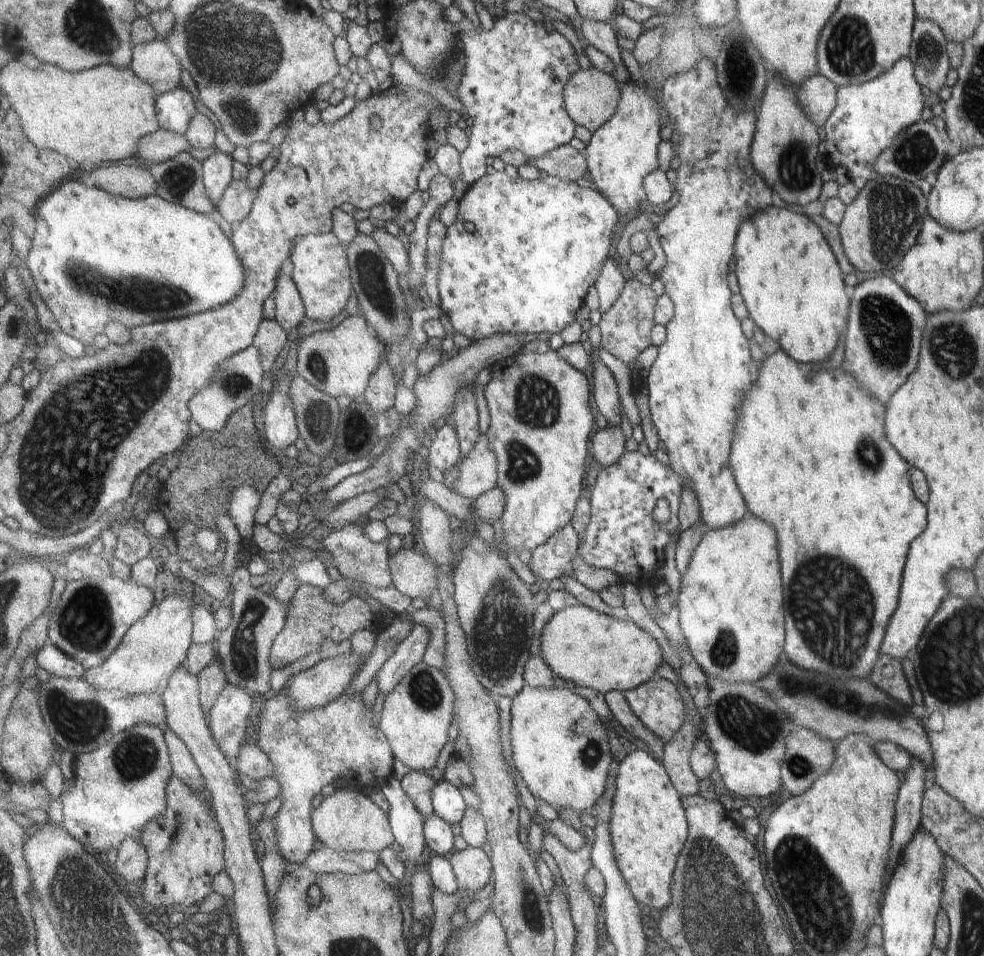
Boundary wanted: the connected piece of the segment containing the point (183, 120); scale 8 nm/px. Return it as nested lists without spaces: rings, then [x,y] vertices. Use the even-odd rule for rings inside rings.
[[[184,87],[157,97],[157,109],[161,129],[186,136],[190,122],[199,112],[193,94]]]

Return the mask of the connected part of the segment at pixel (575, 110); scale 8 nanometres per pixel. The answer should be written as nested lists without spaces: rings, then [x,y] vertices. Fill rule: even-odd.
[[[595,67],[581,69],[574,74],[566,88],[567,112],[574,121],[591,132],[597,132],[603,124],[613,119],[619,110],[619,101],[622,99],[622,84],[613,75],[598,70]]]

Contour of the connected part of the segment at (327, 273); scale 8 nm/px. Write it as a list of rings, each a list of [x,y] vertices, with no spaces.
[[[333,232],[299,237],[293,245],[292,278],[306,306],[306,316],[318,322],[331,322],[339,316],[354,292],[347,246]]]

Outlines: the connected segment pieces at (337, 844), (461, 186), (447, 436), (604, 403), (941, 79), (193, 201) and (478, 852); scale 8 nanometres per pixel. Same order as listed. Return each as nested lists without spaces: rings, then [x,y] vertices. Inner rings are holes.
[[[350,786],[335,792],[325,792],[322,803],[313,812],[312,825],[316,836],[320,840],[320,844],[330,846],[333,850],[380,853],[385,848],[396,844],[396,838],[390,823],[390,816],[387,816],[387,813],[383,812],[365,793],[358,792]]]
[[[446,143],[438,145],[436,155],[433,160],[439,168],[439,174],[447,176],[453,182],[455,197],[463,200],[470,188],[463,180],[462,172],[462,153],[452,144]]]
[[[450,422],[440,424],[429,447],[428,462],[441,473],[453,470],[461,460],[460,440]]]
[[[598,358],[593,361],[590,377],[593,381],[593,395],[598,410],[609,425],[619,426],[623,420],[621,418],[622,400],[615,375]]]
[[[914,20],[909,45],[908,59],[913,66],[913,78],[919,86],[927,88],[931,94],[937,94],[945,86],[945,75],[949,70],[947,53],[945,53],[946,38],[940,28],[929,20]]]
[[[189,151],[181,152],[173,160],[168,160],[167,162],[156,164],[148,168],[153,172],[155,180],[157,180],[157,194],[163,196],[165,200],[171,200],[175,204],[180,204],[188,209],[194,210],[195,212],[210,216],[213,220],[218,221],[219,226],[231,236],[233,228],[232,224],[226,221],[226,218],[220,213],[218,207],[209,200],[209,195],[207,194],[207,189],[204,183],[204,172],[202,162],[197,161]]]
[[[467,846],[464,851],[455,851],[451,855],[450,861],[455,870],[460,889],[470,894],[483,890],[491,882],[491,878],[494,878],[494,863],[491,857],[487,856],[480,848]]]

